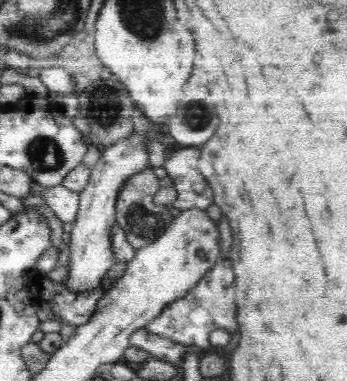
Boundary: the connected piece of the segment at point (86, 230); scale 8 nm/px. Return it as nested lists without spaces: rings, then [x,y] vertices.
[[[135,135],[132,140],[121,142],[114,148],[104,151],[96,167],[91,171],[90,184],[87,189],[79,193],[79,210],[72,221],[72,240],[68,247],[68,263],[66,263],[66,280],[62,282],[63,291],[68,291],[76,297],[88,297],[96,293],[110,275],[112,267],[116,265],[116,253],[113,249],[111,227],[115,221],[115,197],[119,185],[132,173],[138,173],[149,166],[146,146],[142,139]]]

